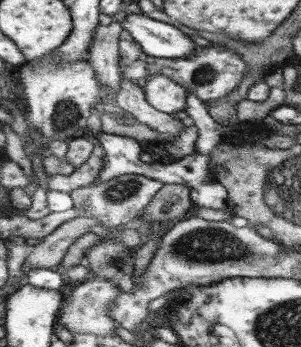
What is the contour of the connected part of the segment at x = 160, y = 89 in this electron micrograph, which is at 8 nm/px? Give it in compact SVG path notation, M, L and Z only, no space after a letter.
M157 73L144 86L146 99L157 110L175 114L188 107L187 97L191 93L167 75Z

